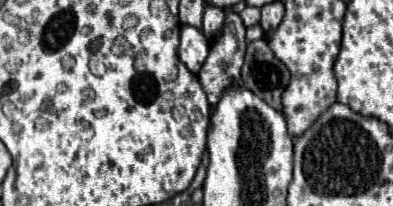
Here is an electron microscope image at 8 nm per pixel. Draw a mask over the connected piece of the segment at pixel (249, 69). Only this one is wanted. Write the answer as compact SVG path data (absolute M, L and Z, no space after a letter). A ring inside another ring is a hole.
M265 39L251 41L241 67L241 85L257 93L273 109L281 111L281 93L289 85L287 67L273 55Z

